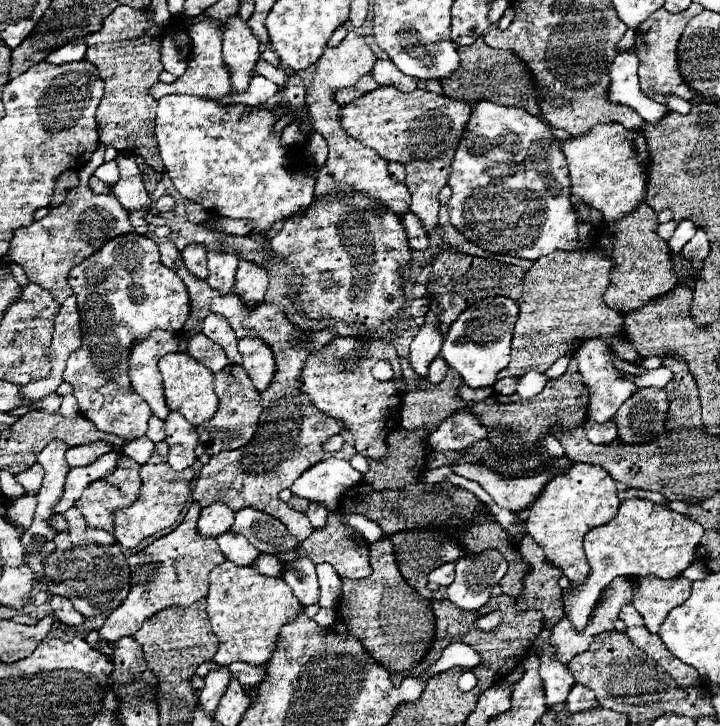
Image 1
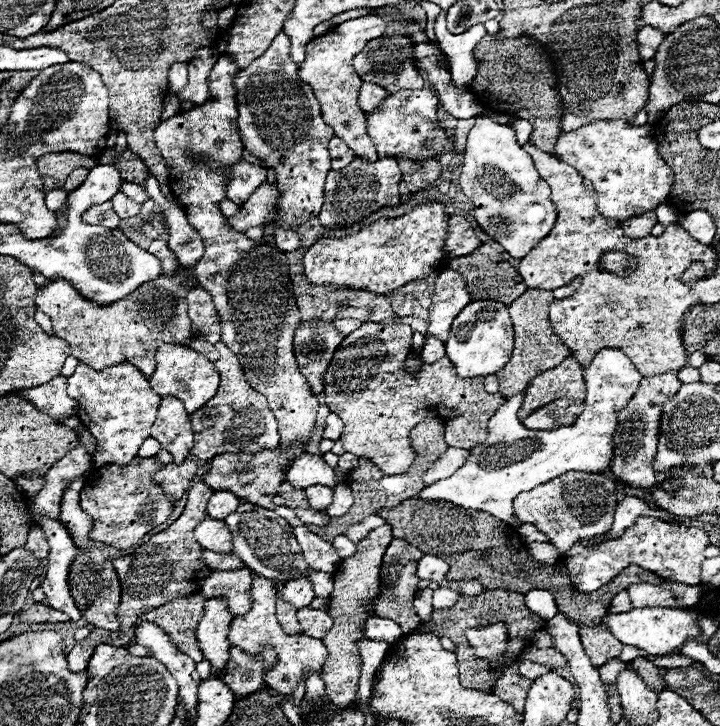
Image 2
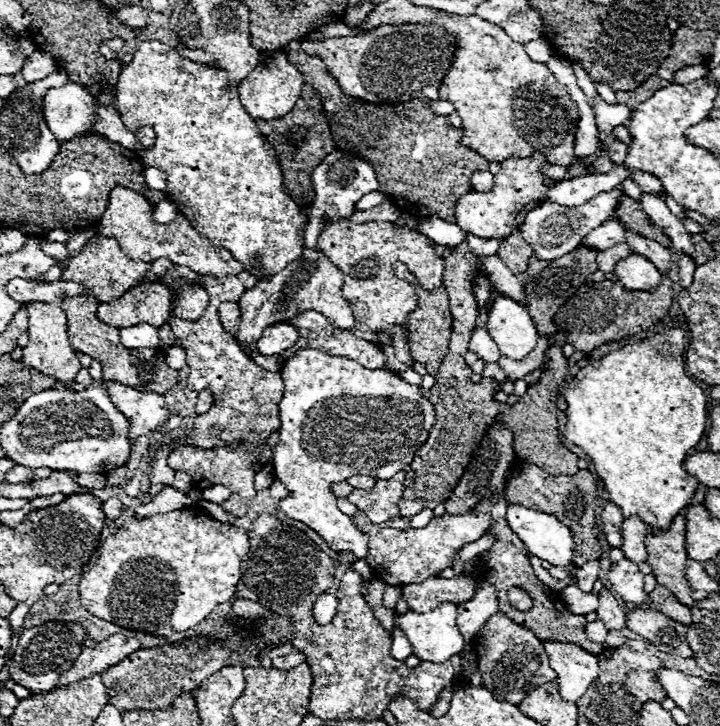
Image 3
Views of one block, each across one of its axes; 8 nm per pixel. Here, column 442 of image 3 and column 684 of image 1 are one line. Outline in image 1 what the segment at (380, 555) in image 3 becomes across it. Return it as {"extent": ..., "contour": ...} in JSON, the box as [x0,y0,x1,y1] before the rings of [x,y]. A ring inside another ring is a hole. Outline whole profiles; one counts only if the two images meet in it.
{"extent":[564,498,704,630],"contour":[[[642,498],[622,500],[616,518],[590,530],[584,538],[584,550],[592,570],[582,586],[564,588],[566,616],[576,626],[576,630],[584,630],[590,612],[600,598],[600,590],[616,576],[656,576],[662,580],[678,578],[680,572],[692,564],[702,534],[704,528],[698,522],[668,510],[666,506]]]}

